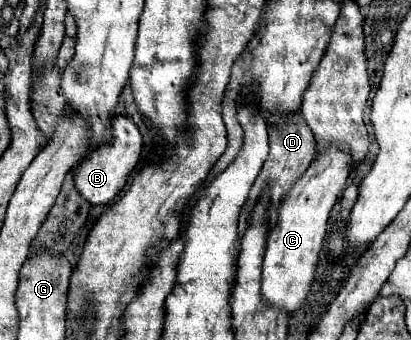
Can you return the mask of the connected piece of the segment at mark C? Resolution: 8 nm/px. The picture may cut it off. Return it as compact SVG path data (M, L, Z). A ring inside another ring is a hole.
M329 147L325 151L319 151L311 161L309 169L301 175L301 179L297 179L297 183L293 183L285 199L281 199L279 219L277 225L269 231L265 259L263 259L261 293L267 303L285 307L287 313L293 313L307 299L307 293L313 285L319 253L325 241L327 219L341 189L345 187L351 167L353 167L353 157L349 151L339 147Z

